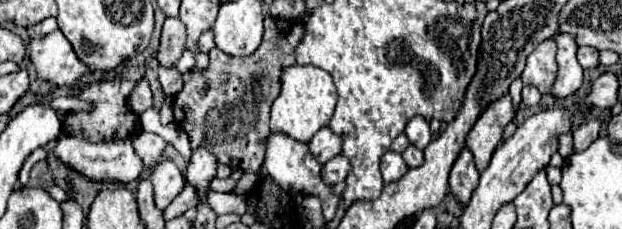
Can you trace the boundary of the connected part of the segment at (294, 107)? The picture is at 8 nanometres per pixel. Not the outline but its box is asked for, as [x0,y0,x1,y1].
[271,66,337,142]

